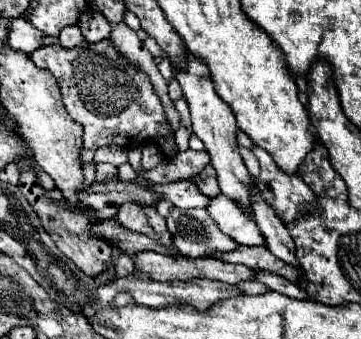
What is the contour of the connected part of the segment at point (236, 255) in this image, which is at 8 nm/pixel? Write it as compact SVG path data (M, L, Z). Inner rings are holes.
M236 245L234 251L228 251L228 253L212 251L212 255L218 259L224 259L228 263L242 263L246 267L252 267L254 271L270 271L270 273L282 275L288 281L298 281L298 277L300 277L300 273L294 267L276 259L264 245L258 245L258 247Z

